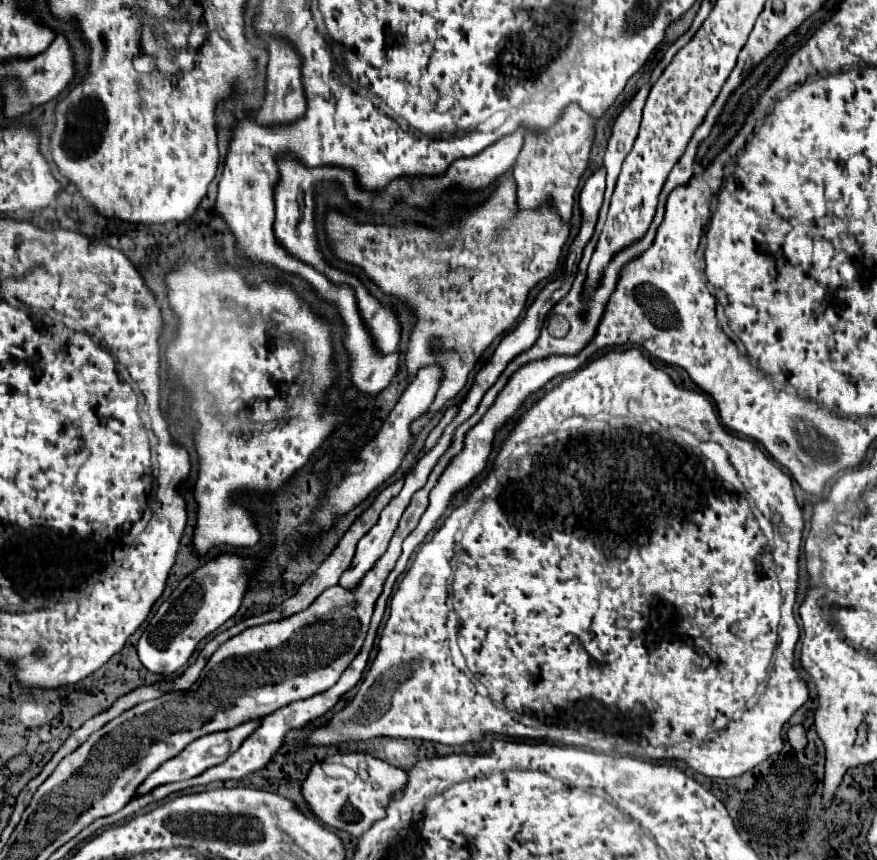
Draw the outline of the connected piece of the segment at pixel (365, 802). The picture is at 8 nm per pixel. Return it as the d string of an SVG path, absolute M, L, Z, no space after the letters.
M347 753L347 755L333 755L329 761L343 765L351 771L349 779L345 777L329 777L321 763L315 763L303 781L303 797L309 803L311 811L329 827L347 831L355 837L363 835L377 819L385 817L385 807L393 795L401 795L407 783L407 773L397 769L381 759L375 759L365 753Z

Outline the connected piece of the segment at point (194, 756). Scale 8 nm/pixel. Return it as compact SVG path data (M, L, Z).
M253 719L249 723L243 723L243 725L237 725L229 731L217 731L213 735L203 735L201 739L193 741L189 747L185 747L185 751L181 751L181 755L175 755L173 759L169 759L169 763L163 763L157 771L153 771L153 775L149 775L149 779L145 779L145 783L141 783L141 787L137 789L137 795L143 795L143 793L149 793L153 787L157 785L165 785L165 783L173 783L173 781L185 781L185 779L191 779L191 777L197 777L201 775L207 767L213 767L213 765L219 765L223 763L233 751L237 751L237 747L241 747L241 743L257 729L261 727L261 719Z

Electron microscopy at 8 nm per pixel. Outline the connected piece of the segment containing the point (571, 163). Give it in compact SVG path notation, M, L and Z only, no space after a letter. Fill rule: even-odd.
M569 105L559 123L553 125L549 131L537 137L535 135L525 137L523 149L513 167L517 203L521 209L539 209L541 205L549 205L561 217L561 221L571 219L573 197L579 185L579 177L583 175L589 161L593 123L595 121L583 109L579 109L577 105Z

